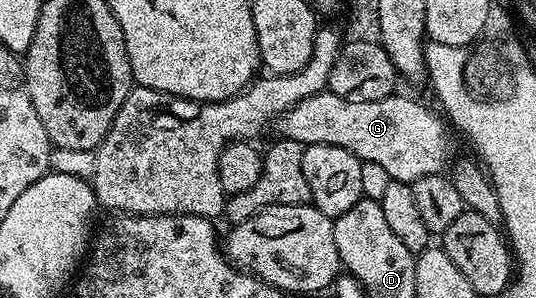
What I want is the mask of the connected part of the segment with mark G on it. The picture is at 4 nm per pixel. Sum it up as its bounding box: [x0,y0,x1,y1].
[277,92,451,182]

